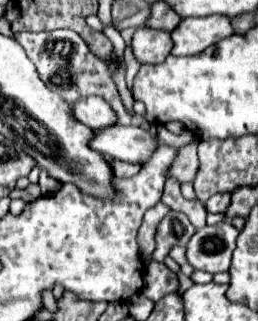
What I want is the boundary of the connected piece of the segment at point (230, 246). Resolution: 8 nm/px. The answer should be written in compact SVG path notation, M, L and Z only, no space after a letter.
M230 222L204 226L190 238L186 258L196 270L204 270L210 274L226 272L230 268L236 238L238 230Z

